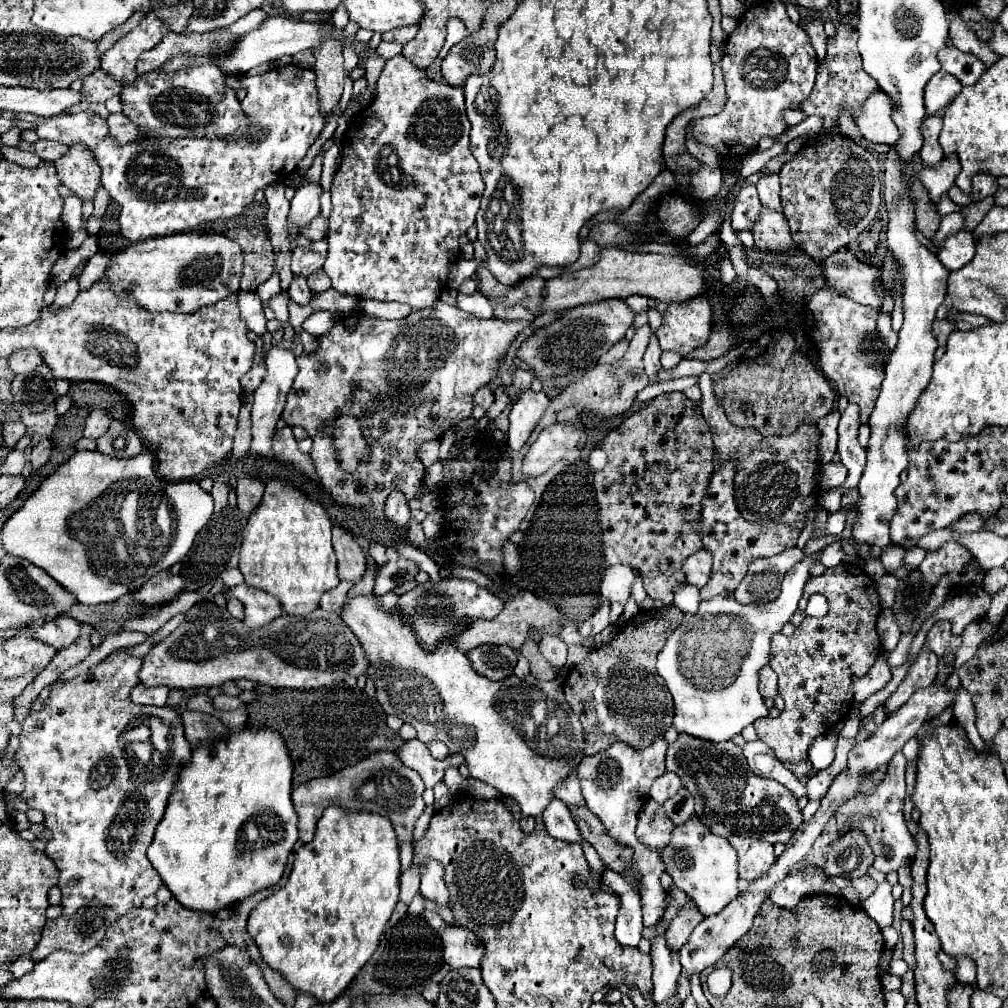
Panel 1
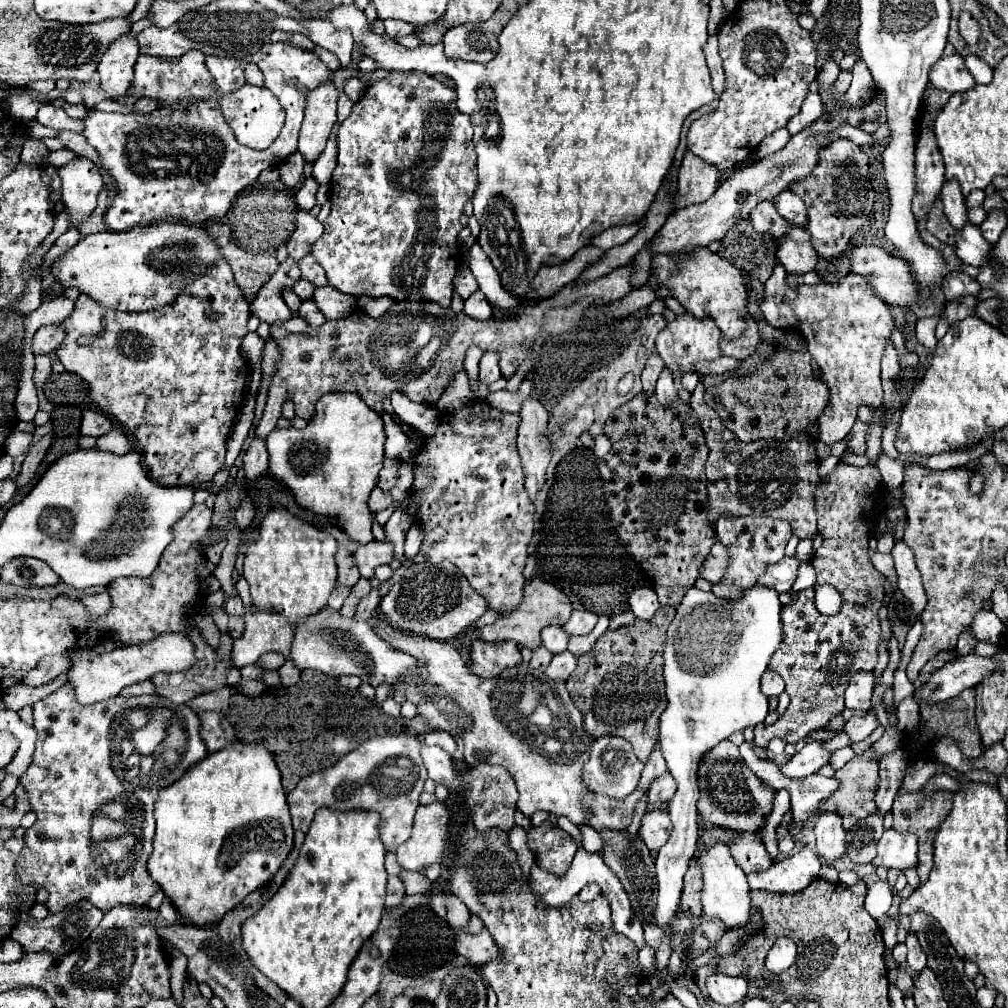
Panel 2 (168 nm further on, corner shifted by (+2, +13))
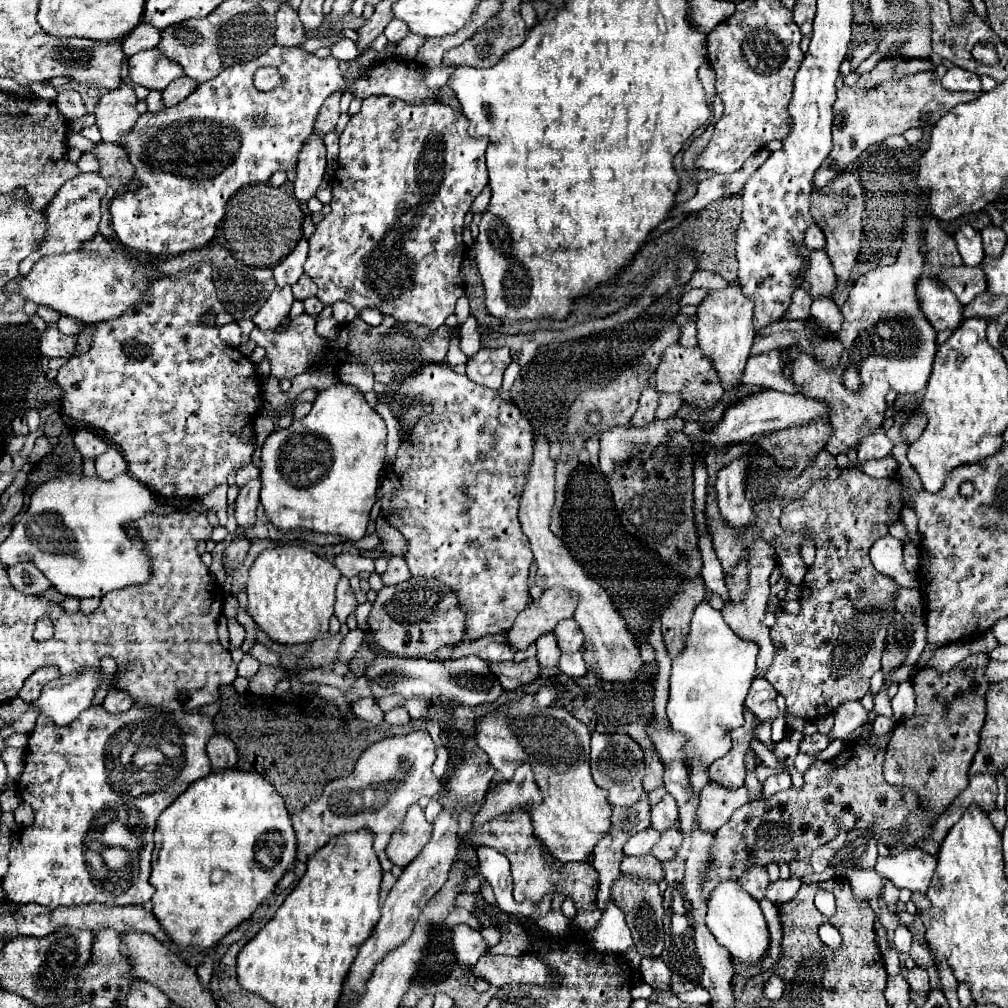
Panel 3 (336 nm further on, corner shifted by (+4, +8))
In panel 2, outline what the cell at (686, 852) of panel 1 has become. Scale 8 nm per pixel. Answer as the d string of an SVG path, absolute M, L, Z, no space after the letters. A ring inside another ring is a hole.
M720 843L714 847L698 847L700 851L700 865L704 875L704 889L702 889L702 909L704 915L720 921L726 929L738 929L750 921L750 887L746 881L744 871L734 863L730 849Z

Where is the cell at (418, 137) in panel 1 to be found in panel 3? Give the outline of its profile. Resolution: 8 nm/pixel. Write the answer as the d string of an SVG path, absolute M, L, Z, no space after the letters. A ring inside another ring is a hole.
M368 96L362 102L360 112L350 118L348 126L340 134L340 156L338 156L338 168L334 170L334 180L332 180L330 214L326 214L326 218L316 224L316 230L310 236L310 254L304 264L304 272L318 284L316 296L320 298L324 306L330 306L342 300L342 302L352 304L356 310L366 308L366 306L378 308L382 314L390 314L400 322L418 322L418 324L428 326L430 330L440 328L444 320L450 314L454 314L454 304L464 294L464 282L460 278L460 262L466 256L466 246L462 244L464 216L470 210L472 200L488 184L488 172L484 164L486 140L476 140L468 136L466 128L468 128L468 120L464 120L462 112L442 102L408 104L402 100L392 100L390 96Z

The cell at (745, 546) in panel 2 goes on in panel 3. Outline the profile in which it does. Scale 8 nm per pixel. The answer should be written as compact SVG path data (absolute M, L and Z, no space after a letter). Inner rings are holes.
M754 540L752 542L752 548L748 548L748 556L746 556L746 562L748 562L748 590L746 590L746 596L742 602L728 602L724 604L722 608L722 616L726 620L728 626L734 628L734 632L740 636L740 638L746 638L746 640L752 640L760 646L760 652L758 652L758 670L756 670L756 676L762 678L768 664L772 662L772 654L774 654L774 646L770 642L770 630L762 624L762 618L764 618L764 610L766 610L766 598L770 594L770 574L776 566L776 550L772 548L772 544L768 544L766 540Z

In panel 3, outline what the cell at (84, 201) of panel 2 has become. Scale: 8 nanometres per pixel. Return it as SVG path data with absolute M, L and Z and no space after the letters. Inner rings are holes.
M98 172L78 174L72 180L64 182L52 202L46 206L46 218L48 218L48 230L46 240L60 240L64 244L64 250L76 250L84 240L90 240L98 232L100 222L100 200L106 192L108 184Z

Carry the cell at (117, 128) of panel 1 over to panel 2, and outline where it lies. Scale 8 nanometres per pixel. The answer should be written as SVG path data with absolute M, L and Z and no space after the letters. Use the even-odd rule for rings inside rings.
M142 97L140 101L136 101L134 105L134 113L150 113L154 109L158 109L158 99L152 99L152 97Z

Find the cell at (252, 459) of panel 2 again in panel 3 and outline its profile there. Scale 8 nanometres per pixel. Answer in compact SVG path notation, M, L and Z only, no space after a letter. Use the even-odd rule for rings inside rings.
M256 478L244 484L236 498L236 522L242 530L254 526L258 502L260 502L260 480Z

